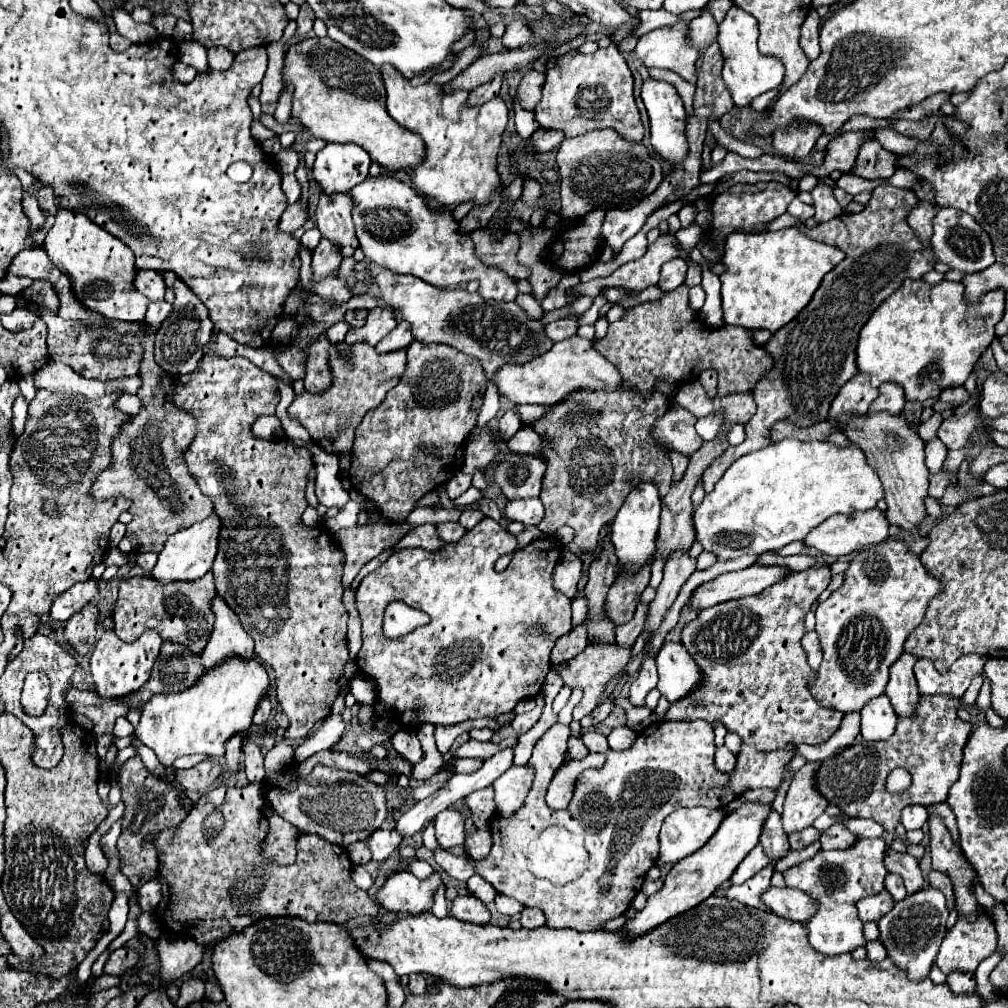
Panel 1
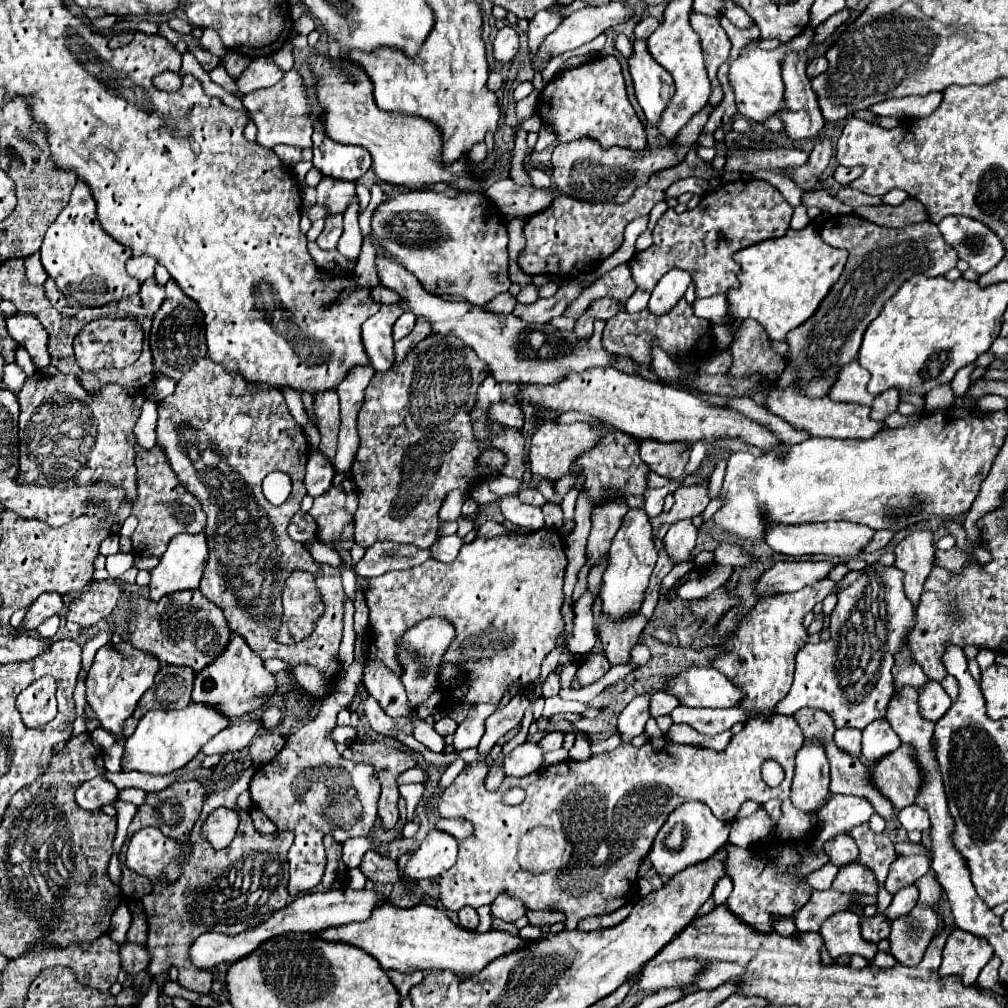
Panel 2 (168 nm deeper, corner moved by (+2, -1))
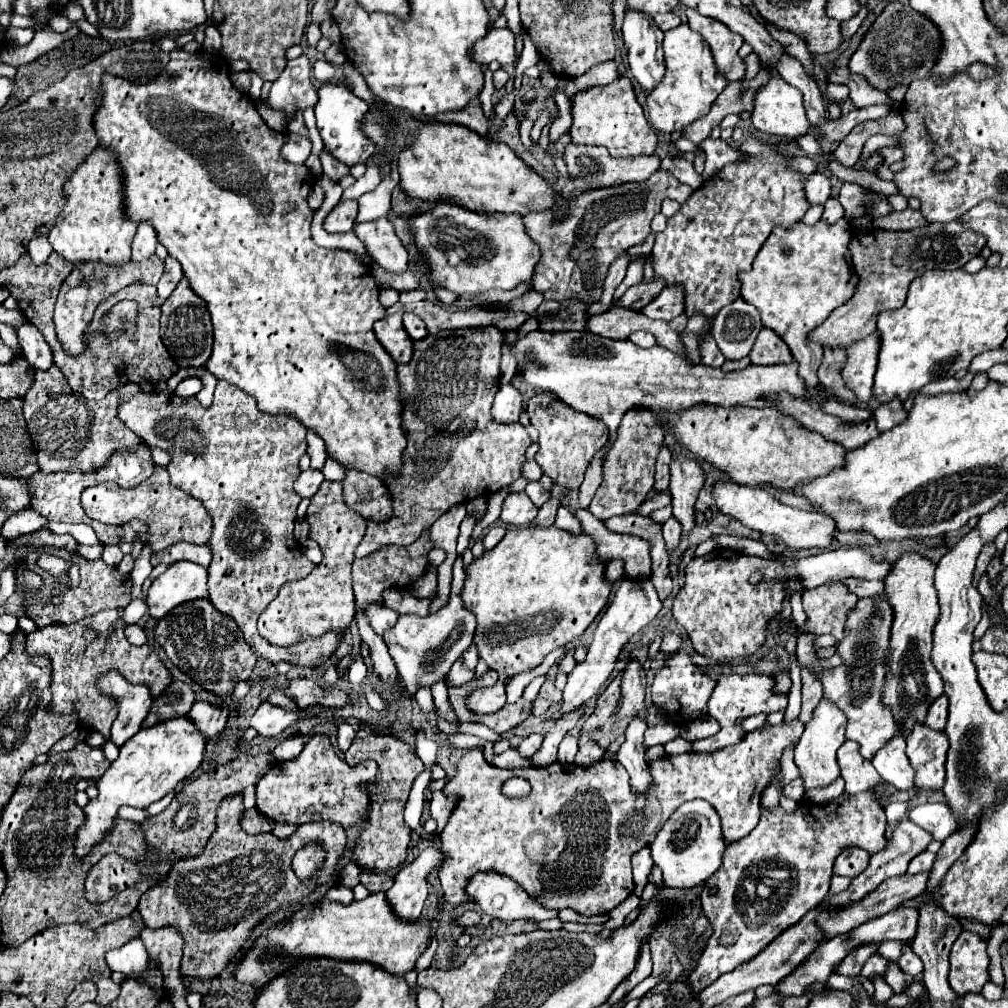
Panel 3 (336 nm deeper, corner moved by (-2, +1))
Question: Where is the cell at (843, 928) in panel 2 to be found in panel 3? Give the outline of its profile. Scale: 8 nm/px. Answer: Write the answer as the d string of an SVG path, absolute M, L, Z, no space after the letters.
M874 975L872 983L874 983L874 987L876 987L876 993L874 993L874 997L876 997L878 1001L888 1001L888 999L894 995L892 987L890 987L890 985L884 981L884 977L878 977L878 975Z

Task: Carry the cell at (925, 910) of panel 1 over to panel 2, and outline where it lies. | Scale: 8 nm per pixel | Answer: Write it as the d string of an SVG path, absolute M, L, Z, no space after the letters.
M916 905L910 915L892 921L892 933L888 937L892 945L890 953L902 965L918 965L924 957L926 947L934 939L936 929L938 919L934 917L934 911L926 909L924 905Z

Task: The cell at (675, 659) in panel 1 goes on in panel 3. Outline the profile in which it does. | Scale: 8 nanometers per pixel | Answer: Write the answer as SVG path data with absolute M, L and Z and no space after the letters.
M720 675L718 683L714 687L712 697L708 699L708 715L712 715L718 723L720 723L720 731L714 736L692 742L692 751L700 751L700 753L708 753L708 751L716 751L722 749L726 745L734 745L744 737L744 731L736 725L738 719L742 719L744 715L756 715L756 713L772 713L772 711L780 711L786 709L786 695L774 695L772 693L772 685L774 681L768 675Z

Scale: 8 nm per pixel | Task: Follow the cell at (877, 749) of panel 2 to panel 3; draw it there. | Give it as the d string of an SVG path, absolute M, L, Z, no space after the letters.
M896 735L872 759L872 765L878 771L878 775L886 783L894 785L896 789L912 789L914 787L914 771L912 771L912 765L908 761L904 749L906 749L904 739L900 735Z

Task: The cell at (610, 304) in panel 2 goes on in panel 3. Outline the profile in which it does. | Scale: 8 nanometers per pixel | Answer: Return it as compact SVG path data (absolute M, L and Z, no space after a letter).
M654 279L652 283L638 283L634 287L630 287L614 305L616 307L624 307L624 309L632 309L632 311L640 311L644 305L648 305L664 287L666 283L662 279Z

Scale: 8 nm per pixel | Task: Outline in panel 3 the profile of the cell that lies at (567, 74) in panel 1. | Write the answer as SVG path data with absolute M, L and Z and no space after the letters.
M620 75L610 85L590 87L576 93L570 99L572 127L570 135L574 143L584 145L602 145L610 151L612 157L634 157L634 155L652 155L656 149L656 133L646 123L644 111L636 101L632 83L628 77Z

